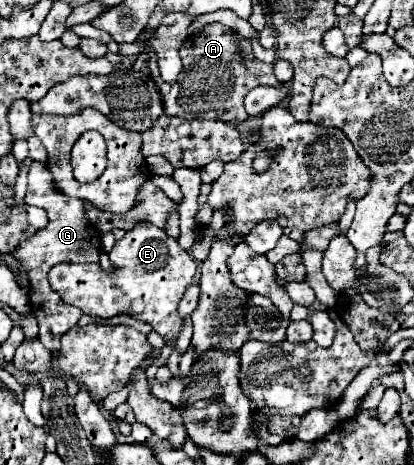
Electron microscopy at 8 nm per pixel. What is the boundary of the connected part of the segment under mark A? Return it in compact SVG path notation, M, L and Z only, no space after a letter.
M207 24L205 28L193 32L181 46L181 60L183 60L183 70L177 76L175 82L165 82L159 74L155 52L147 48L147 42L135 42L135 44L123 44L121 54L125 52L145 52L149 56L149 70L153 82L159 86L163 104L165 104L165 114L167 116L179 116L185 120L193 118L205 118L205 120L223 120L223 122L245 122L249 114L245 112L243 98L247 96L249 90L269 84L269 86L279 86L275 74L273 74L273 64L259 62L253 56L253 48L249 40L243 40L237 36L231 28L223 24Z

